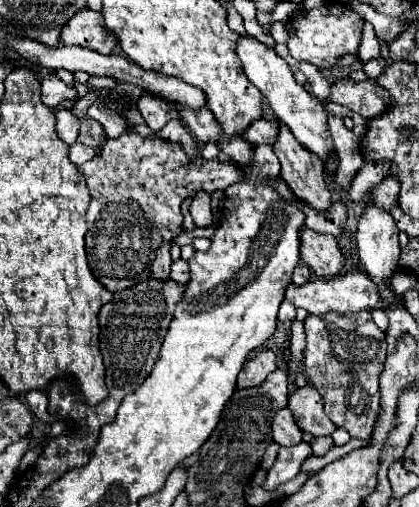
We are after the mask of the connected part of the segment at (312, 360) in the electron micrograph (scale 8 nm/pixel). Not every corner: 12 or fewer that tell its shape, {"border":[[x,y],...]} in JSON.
{"border":[[368,310],[308,314],[304,372],[368,440],[386,334]]}

